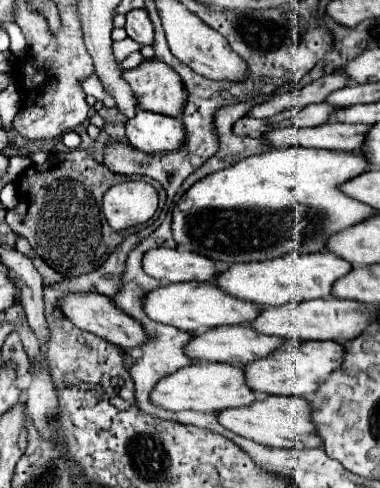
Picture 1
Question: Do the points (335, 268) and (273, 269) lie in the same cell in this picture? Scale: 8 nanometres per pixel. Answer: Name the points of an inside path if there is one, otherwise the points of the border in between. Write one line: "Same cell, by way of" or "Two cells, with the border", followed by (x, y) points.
Same cell, by way of (304, 267)

